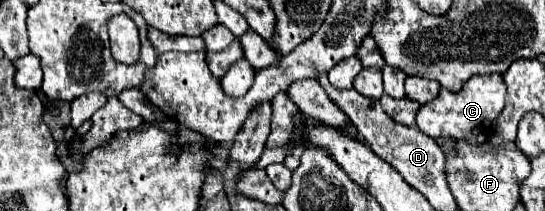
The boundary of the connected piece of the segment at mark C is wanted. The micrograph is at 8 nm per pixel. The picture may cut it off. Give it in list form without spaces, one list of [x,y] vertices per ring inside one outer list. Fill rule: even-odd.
[[[474,75],[464,83],[460,91],[448,91],[440,89],[438,97],[426,105],[422,105],[416,113],[416,125],[418,129],[432,137],[452,137],[452,139],[468,139],[478,133],[486,133],[492,129],[494,119],[500,115],[506,99],[506,85],[502,81],[502,75]]]

